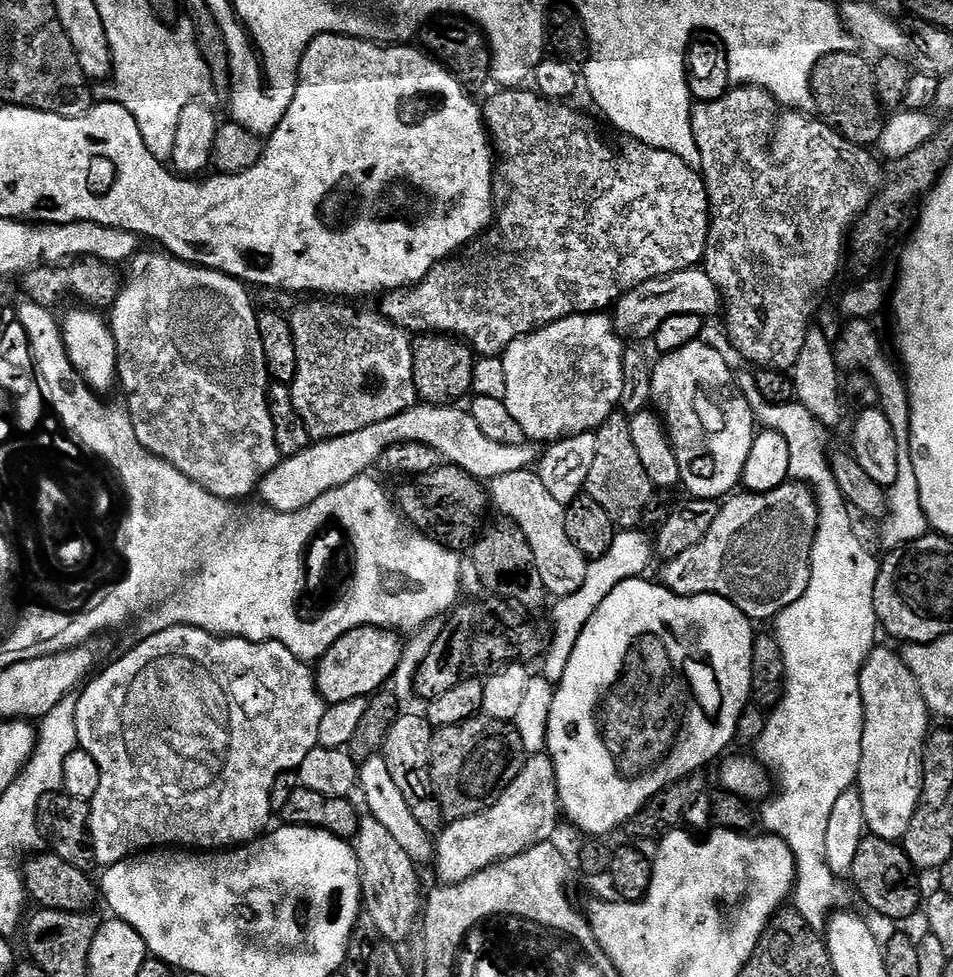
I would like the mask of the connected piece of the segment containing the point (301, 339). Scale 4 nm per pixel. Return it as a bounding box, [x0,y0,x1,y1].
[290,298,418,441]

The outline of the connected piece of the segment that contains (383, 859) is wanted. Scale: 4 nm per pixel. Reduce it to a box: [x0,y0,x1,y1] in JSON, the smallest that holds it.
[354,814,422,946]

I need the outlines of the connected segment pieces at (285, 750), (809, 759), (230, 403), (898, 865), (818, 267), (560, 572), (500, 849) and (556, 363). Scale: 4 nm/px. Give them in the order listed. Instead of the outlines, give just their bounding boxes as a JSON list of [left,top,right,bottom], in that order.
[[76,625,326,866],[750,391,880,930],[110,250,282,501],[850,834,922,922],[692,86,886,373],[490,470,589,598],[434,754,562,884],[502,314,625,442]]

